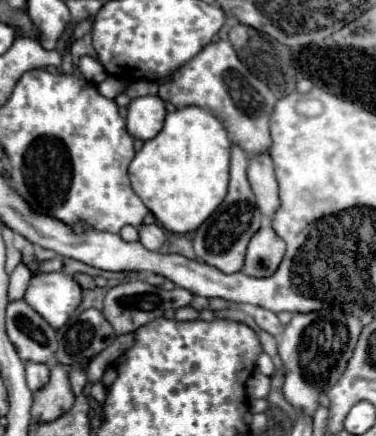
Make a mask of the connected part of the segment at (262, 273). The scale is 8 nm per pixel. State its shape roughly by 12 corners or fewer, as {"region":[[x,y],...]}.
{"region":[[261,228],[247,246],[243,274],[273,276],[285,242]]}

